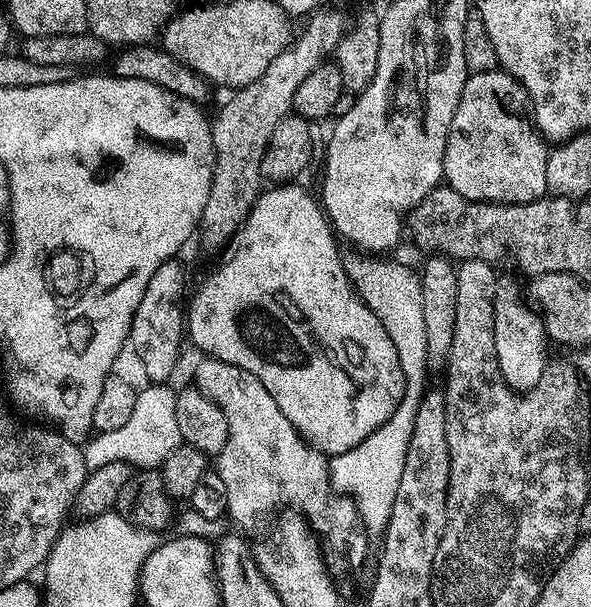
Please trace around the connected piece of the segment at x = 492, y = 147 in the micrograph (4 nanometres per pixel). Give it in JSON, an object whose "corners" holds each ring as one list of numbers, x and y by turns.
{"corners":[[503,70,474,72,465,80,459,106,455,106,455,118,447,134,447,146,443,154,444,183,455,189,463,198,490,204,526,204,542,199,549,192,547,186,547,158,550,149,543,143,536,127,527,115,525,89,517,79]]}

